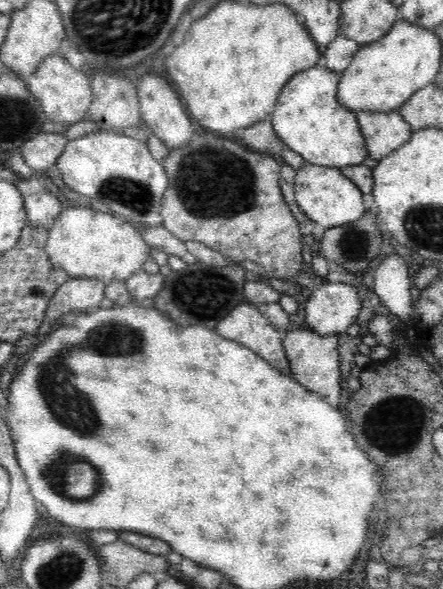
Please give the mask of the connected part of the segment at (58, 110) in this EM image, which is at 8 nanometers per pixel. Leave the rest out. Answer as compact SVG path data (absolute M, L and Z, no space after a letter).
M58 54L46 57L38 65L38 69L27 79L27 86L42 106L48 122L75 124L87 116L91 107L91 78L86 77L84 71L72 68L66 58Z

